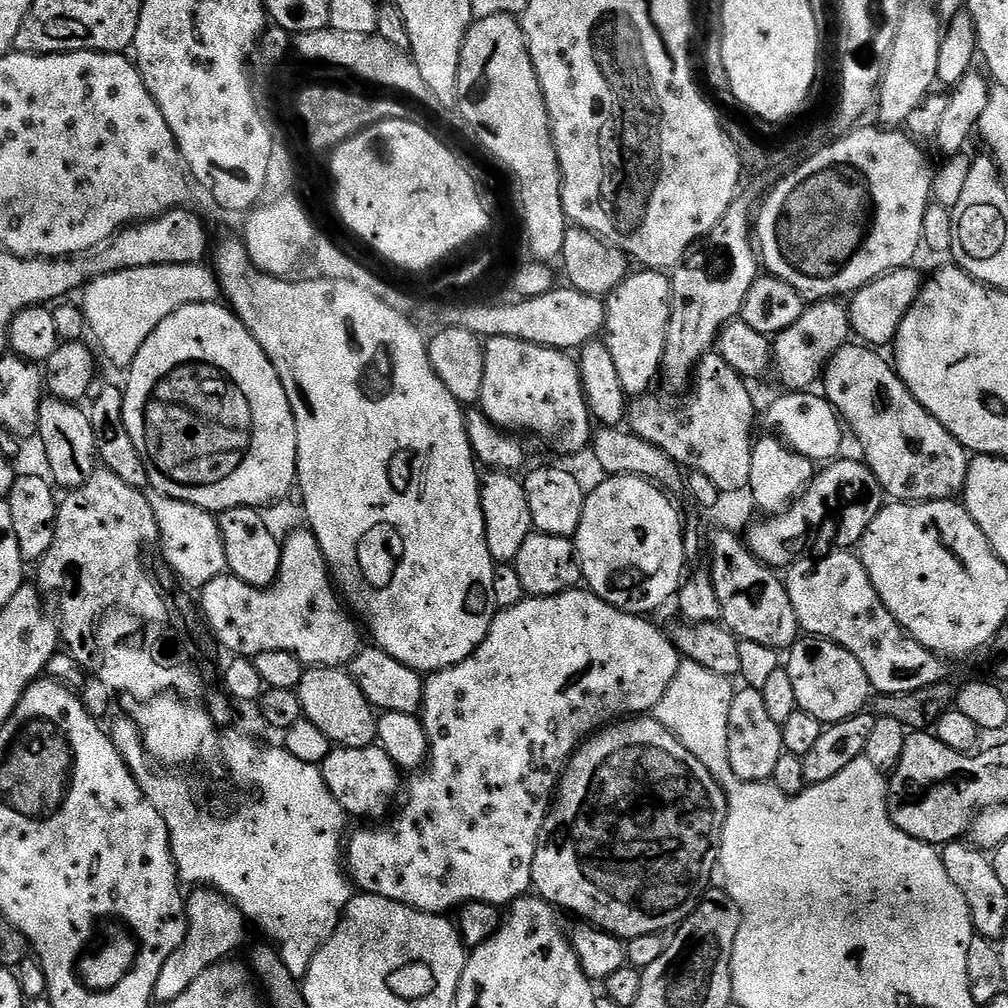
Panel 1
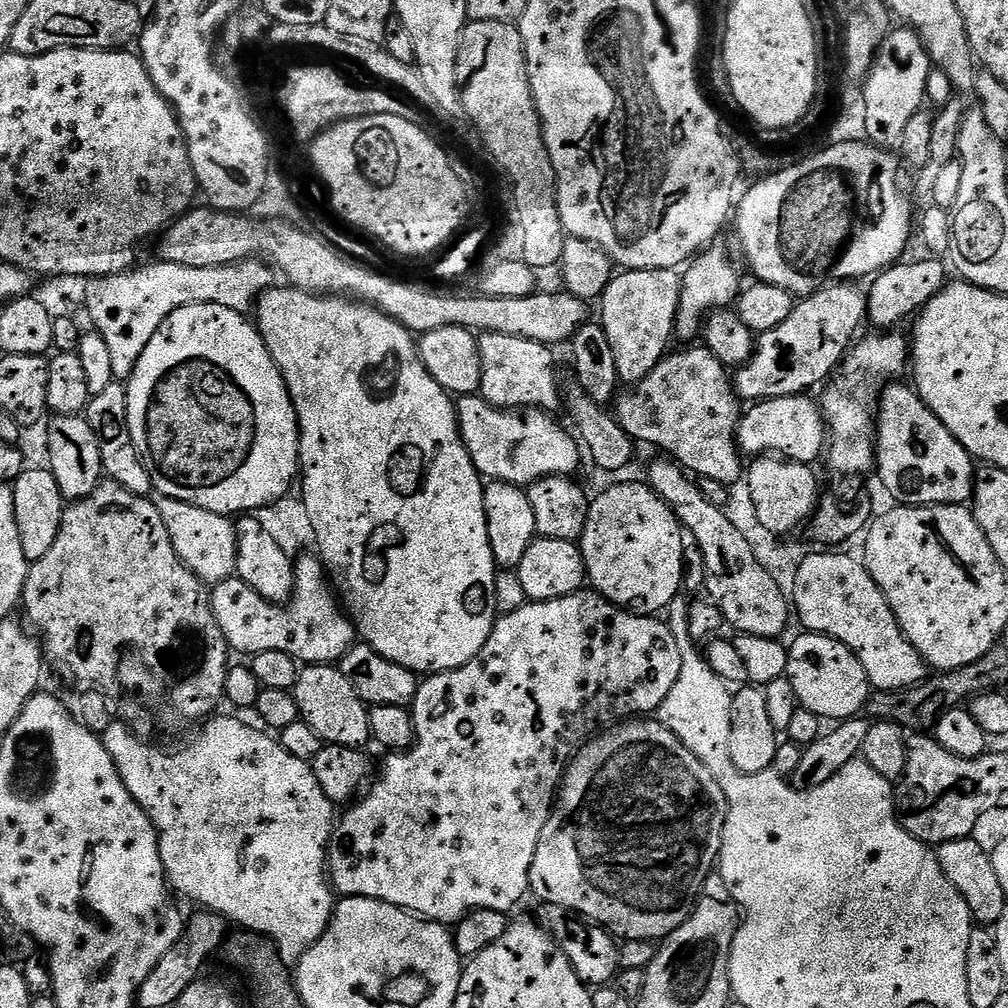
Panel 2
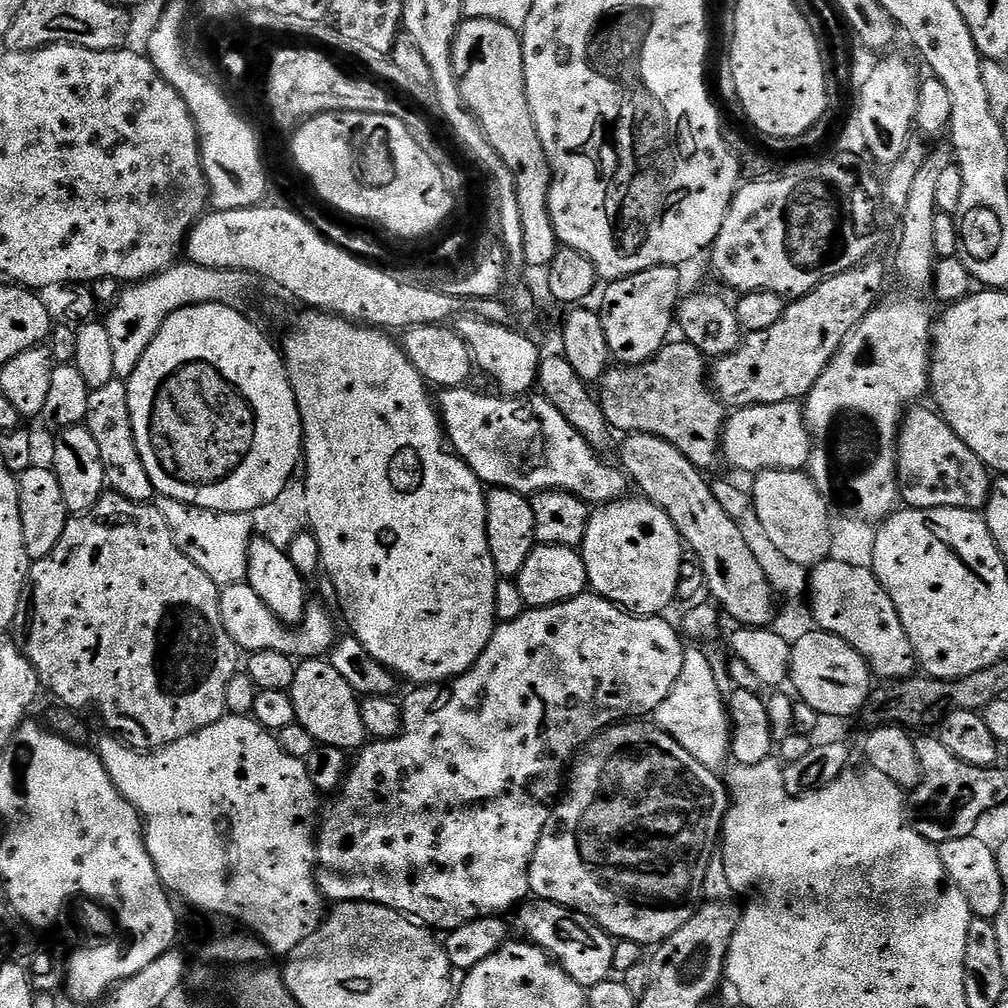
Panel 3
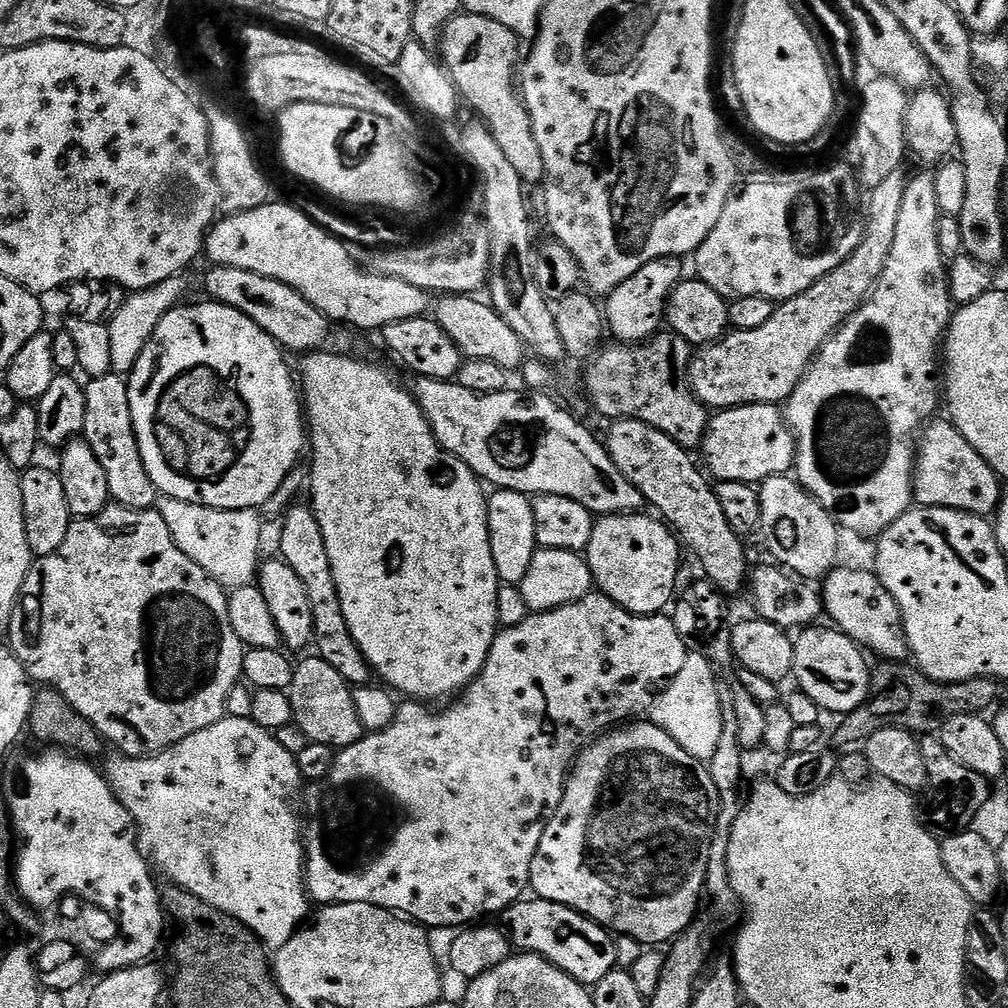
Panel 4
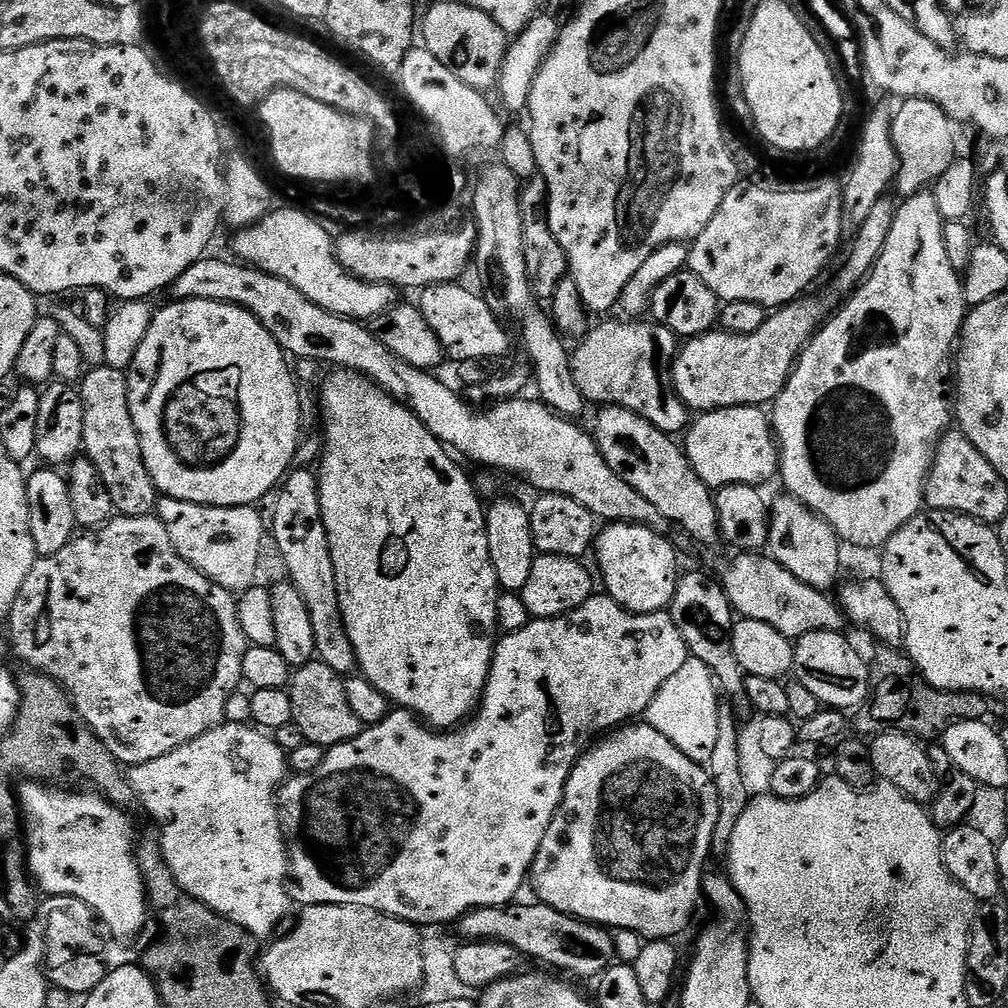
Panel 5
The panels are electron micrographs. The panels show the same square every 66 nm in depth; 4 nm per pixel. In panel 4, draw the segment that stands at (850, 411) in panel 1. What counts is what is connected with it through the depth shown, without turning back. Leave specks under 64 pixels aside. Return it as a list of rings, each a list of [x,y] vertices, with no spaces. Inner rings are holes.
[[[936,418],[921,431],[918,437],[918,455],[912,473],[914,500],[922,508],[953,508],[975,516],[991,517],[1000,504],[1002,481],[962,438],[962,434],[947,419]]]

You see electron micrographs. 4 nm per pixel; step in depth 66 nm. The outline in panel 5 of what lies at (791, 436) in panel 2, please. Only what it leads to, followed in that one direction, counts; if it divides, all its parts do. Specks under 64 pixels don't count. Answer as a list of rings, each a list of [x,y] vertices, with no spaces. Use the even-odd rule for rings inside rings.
[[[763,407],[716,408],[712,412],[701,412],[689,423],[682,436],[682,447],[690,466],[706,487],[719,490],[731,484],[764,486],[771,476],[780,470],[780,450],[776,443],[776,433],[772,430],[769,413]]]

